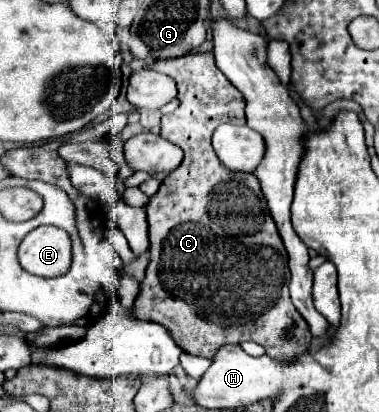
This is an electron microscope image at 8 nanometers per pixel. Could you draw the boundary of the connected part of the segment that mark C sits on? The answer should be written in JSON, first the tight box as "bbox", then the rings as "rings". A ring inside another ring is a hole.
{"bbox":[133,52,311,362],"rings":[[[211,52],[187,54],[181,58],[151,64],[153,70],[171,76],[179,90],[179,110],[161,118],[161,136],[185,152],[183,162],[167,174],[155,196],[147,204],[149,222],[149,266],[141,282],[139,296],[133,304],[135,318],[157,322],[169,330],[175,343],[187,354],[213,358],[225,344],[241,344],[245,340],[259,342],[265,354],[281,362],[293,362],[305,354],[311,344],[311,332],[303,316],[289,298],[289,266],[287,252],[271,218],[263,192],[255,176],[227,170],[213,152],[211,134],[223,124],[245,124],[245,100],[231,82],[215,66]]]}

